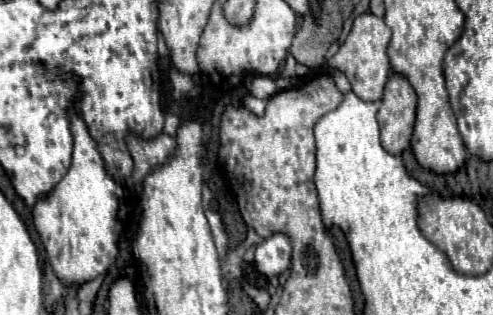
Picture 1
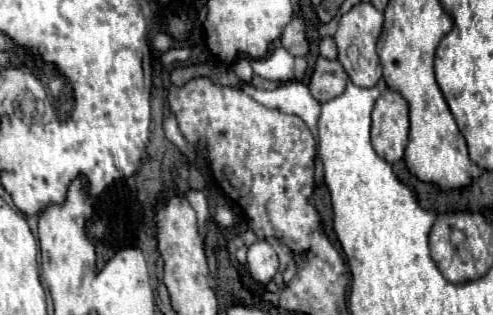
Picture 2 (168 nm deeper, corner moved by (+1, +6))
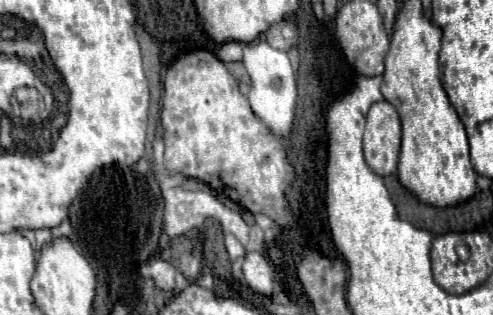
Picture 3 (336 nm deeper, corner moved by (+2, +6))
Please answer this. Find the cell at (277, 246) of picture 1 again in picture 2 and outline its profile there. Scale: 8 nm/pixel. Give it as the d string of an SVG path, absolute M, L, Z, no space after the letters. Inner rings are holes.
M257 240L253 246L249 246L247 268L257 282L267 284L279 270L279 258L275 248L267 240Z

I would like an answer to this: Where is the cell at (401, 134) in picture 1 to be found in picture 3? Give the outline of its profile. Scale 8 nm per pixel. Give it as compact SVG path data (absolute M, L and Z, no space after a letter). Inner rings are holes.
M386 100L372 104L366 116L364 160L378 176L390 176L396 172L400 132L402 126L396 108Z

